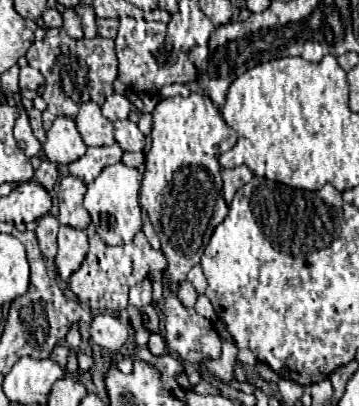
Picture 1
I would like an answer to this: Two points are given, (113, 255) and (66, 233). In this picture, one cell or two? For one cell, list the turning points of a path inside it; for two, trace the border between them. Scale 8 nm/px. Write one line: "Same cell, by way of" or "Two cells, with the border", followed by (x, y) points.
Two cells, with the border (67, 283), (71, 274), (81, 267), (85, 256), (88, 254), (89, 241), (86, 230)

